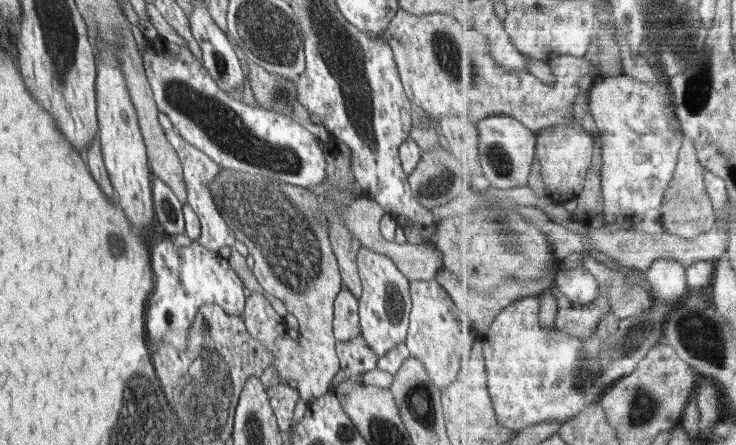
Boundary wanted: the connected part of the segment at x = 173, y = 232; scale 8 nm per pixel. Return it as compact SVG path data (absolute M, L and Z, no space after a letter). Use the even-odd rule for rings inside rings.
M153 178L151 184L153 184L151 191L155 210L154 220L158 221L172 237L185 234L183 204L162 180Z

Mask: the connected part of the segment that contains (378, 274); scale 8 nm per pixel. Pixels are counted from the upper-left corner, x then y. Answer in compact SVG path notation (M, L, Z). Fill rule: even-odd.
M361 244L356 258L363 286L359 295L361 334L379 359L397 344L405 343L411 311L410 282L384 253L372 251L364 244Z

